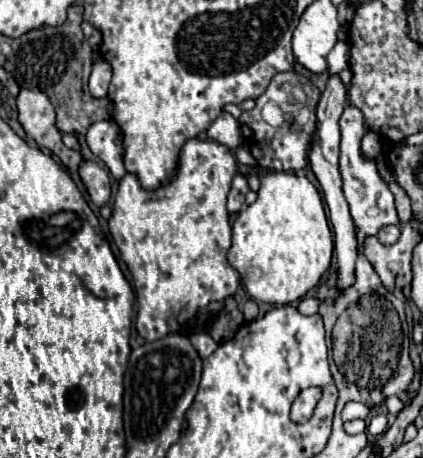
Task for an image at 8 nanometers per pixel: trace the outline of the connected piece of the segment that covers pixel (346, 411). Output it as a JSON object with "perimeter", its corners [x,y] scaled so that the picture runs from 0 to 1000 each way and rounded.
{"perimeter":[[[825,878],[816,884],[809,897],[809,917],[813,921],[835,915],[863,915],[875,900],[875,893],[851,878]]]}

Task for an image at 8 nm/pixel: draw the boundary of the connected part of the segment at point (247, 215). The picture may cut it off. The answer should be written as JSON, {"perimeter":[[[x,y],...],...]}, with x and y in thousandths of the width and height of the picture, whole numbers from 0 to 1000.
{"perimeter":[[[629,376],[615,397],[619,406],[610,415],[605,441],[567,459],[553,480],[539,572],[567,598],[572,620],[600,655],[619,655],[648,668],[686,664],[738,633],[775,590],[790,548],[787,509],[771,485],[761,432],[728,389],[700,384],[690,376]]]}

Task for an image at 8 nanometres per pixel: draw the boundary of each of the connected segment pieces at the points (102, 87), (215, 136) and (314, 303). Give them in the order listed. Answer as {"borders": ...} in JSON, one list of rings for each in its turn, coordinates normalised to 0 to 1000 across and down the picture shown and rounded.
{"borders":[[[[232,131],[217,144],[217,162],[208,175],[208,197],[222,214],[246,214],[255,205],[255,183],[265,170],[265,148],[251,131]]],[[[525,245],[506,266],[501,275],[492,279],[492,301],[530,314],[544,332],[558,332],[558,323],[572,314],[572,293],[567,293],[567,271],[563,262],[539,249],[539,245]]],[[[728,646],[728,651],[719,651],[719,655],[709,659],[709,668],[704,668],[704,677],[709,677],[714,686],[723,686],[723,690],[733,690],[733,686],[742,686],[742,681],[752,681],[752,672],[757,672],[757,664],[761,664],[761,655],[752,655],[752,651],[742,651],[742,646]]]]}

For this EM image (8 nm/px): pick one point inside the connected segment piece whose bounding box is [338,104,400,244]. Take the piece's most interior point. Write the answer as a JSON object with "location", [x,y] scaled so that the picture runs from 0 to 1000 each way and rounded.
{"location":[877,443]}

